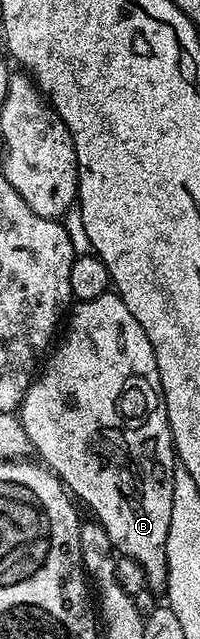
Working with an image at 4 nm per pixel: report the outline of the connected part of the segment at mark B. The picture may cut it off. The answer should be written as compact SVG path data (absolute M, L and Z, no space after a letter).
M115 291L103 292L101 296L93 300L81 300L75 306L77 307L76 309L74 309L75 307L71 309L71 312L73 311L72 317L70 317L71 312L67 317L67 320L69 319L68 333L65 334L64 341L60 345L57 343L51 349L47 359L43 361L42 372L44 368L44 376L37 375L29 384L24 395L24 401L19 406L18 417L22 427L25 428L26 437L29 438L31 451L35 454L37 452L41 456L39 459L43 461L48 471L60 479L65 489L81 505L84 503L93 512L91 515L97 524L105 528L113 549L120 556L134 558L134 562L138 562L138 566L142 566L149 589L163 589L168 582L166 538L170 534L170 506L174 502L174 474L178 467L178 461L176 450L172 447L172 431L168 425L168 411L164 405L164 397L160 390L156 355L150 346L150 338L146 338L146 330L142 330L142 326L138 326L137 320L134 319L134 314L130 314L130 310L126 310L126 302L122 302L122 298L116 295Z

